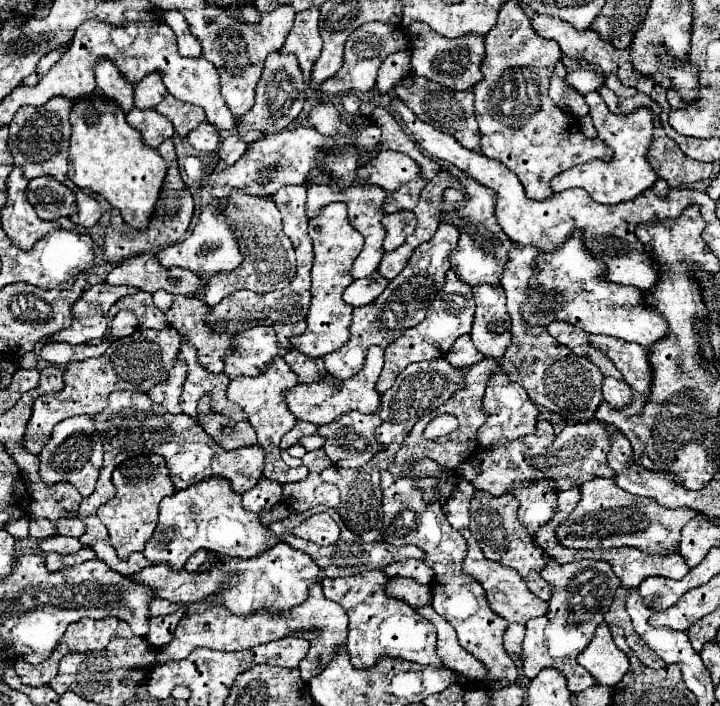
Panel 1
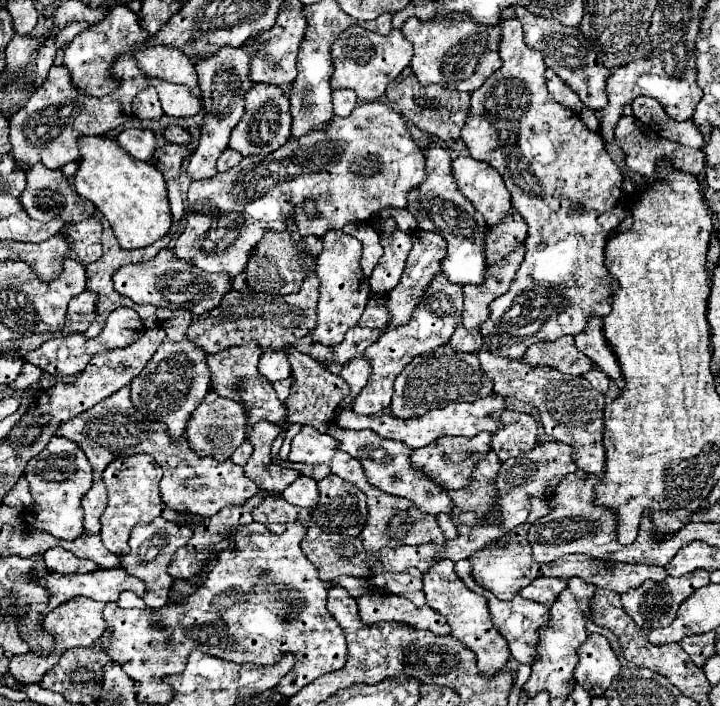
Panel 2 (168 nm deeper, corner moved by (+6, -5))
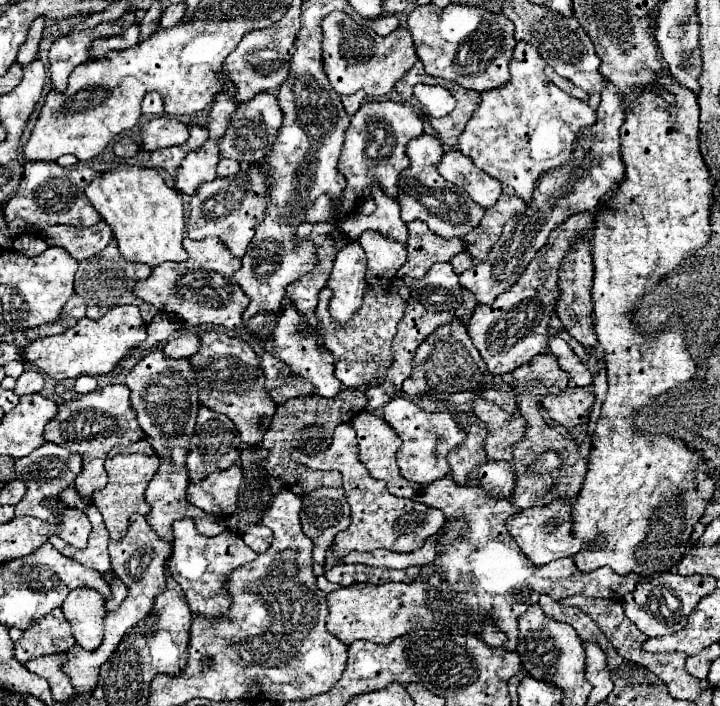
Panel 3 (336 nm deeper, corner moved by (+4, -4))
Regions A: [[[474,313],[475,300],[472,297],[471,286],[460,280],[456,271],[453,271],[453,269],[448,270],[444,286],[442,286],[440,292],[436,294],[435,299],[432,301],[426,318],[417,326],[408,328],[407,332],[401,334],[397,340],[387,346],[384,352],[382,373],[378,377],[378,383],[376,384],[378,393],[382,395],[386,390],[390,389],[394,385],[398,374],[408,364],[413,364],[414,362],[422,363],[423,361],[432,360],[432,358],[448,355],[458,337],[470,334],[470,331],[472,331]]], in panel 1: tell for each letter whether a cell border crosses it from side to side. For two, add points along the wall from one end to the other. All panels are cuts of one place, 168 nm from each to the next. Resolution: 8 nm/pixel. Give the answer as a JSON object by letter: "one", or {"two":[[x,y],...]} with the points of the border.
{"A":"one"}

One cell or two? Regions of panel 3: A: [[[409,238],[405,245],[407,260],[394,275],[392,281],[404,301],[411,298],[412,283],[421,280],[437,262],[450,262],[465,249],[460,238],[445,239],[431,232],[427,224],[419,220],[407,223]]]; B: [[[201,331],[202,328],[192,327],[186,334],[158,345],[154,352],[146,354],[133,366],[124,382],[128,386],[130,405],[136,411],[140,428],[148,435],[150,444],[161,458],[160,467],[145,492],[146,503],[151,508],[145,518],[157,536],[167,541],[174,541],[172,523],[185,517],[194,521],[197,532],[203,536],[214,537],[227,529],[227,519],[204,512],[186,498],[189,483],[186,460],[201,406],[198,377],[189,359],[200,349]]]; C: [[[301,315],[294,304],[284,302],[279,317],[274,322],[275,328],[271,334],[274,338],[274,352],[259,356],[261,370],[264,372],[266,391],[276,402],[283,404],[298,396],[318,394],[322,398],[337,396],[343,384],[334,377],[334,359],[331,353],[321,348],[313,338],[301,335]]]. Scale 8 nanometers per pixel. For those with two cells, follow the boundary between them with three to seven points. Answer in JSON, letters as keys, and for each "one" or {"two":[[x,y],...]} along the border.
{"A":"one","B":{"two":[[162,345],[162,352],[170,358],[186,357],[188,359]]},"C":{"two":[[272,354],[276,355],[292,373],[300,375],[308,381],[313,386],[315,393]]}}

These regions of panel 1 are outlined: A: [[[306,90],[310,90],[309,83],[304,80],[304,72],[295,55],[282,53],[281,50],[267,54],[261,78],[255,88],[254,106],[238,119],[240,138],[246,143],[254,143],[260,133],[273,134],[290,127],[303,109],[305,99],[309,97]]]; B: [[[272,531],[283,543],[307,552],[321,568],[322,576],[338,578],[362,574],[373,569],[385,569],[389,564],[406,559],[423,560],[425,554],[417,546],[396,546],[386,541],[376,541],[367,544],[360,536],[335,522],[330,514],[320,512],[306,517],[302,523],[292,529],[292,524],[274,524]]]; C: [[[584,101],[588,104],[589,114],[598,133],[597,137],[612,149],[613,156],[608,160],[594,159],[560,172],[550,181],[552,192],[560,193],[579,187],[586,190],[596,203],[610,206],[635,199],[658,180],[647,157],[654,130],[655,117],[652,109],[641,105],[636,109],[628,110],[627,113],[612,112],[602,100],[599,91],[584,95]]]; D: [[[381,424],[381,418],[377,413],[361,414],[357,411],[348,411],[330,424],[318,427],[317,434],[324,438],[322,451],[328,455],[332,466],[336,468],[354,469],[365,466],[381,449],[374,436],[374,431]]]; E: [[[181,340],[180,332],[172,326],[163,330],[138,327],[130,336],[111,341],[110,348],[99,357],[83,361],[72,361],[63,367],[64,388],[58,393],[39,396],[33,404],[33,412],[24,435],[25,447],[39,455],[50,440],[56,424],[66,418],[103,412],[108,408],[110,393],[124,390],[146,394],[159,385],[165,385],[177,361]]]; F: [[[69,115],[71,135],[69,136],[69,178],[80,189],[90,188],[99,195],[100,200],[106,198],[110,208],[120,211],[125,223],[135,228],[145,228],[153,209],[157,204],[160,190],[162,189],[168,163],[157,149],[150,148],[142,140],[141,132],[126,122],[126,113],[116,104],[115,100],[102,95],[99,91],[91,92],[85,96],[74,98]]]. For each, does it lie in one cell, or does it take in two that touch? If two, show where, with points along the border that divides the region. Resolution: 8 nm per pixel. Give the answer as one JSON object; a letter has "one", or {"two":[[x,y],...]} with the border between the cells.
{"A":"one","B":{"two":[[342,526],[337,539],[327,545],[320,545],[301,538],[292,531],[293,529]]},"C":"one","D":"one","E":"one","F":"one"}

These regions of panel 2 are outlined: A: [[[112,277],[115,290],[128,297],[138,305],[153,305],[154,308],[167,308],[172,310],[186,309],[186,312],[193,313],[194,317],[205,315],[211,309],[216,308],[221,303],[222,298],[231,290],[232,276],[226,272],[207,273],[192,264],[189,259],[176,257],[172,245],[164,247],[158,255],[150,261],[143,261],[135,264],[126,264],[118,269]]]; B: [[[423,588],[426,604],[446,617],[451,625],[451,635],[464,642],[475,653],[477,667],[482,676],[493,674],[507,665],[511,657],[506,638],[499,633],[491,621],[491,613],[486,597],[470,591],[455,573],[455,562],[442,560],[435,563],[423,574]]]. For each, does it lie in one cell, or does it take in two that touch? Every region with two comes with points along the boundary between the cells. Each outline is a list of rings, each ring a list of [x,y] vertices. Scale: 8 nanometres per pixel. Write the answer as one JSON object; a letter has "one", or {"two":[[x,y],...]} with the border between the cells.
{"A":"one","B":"one"}

